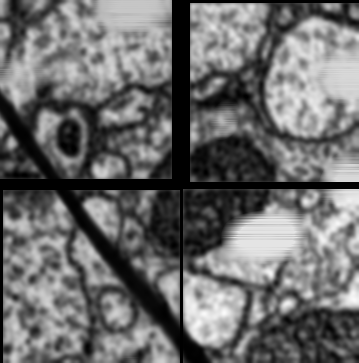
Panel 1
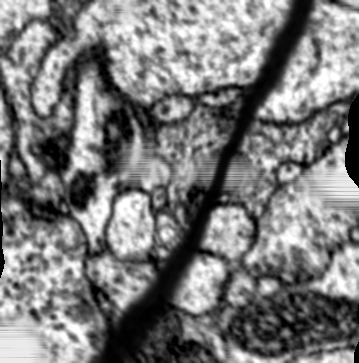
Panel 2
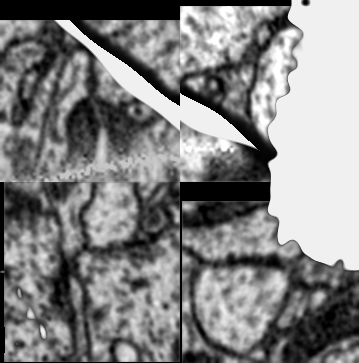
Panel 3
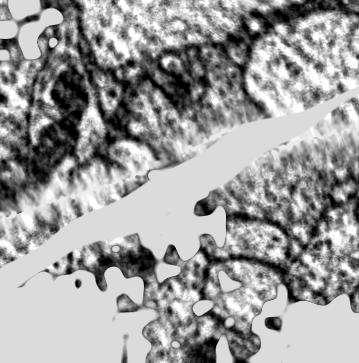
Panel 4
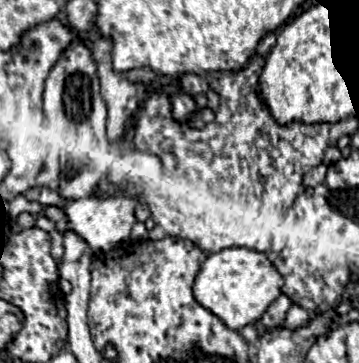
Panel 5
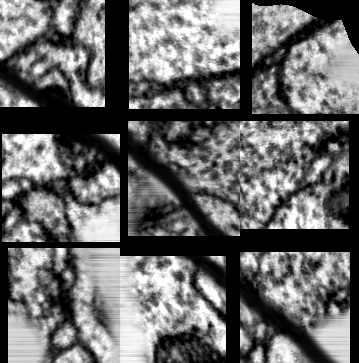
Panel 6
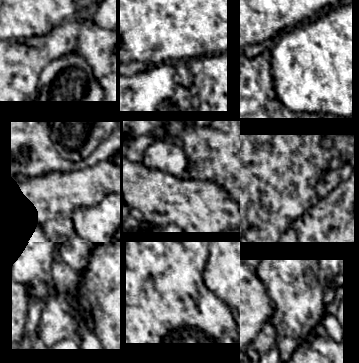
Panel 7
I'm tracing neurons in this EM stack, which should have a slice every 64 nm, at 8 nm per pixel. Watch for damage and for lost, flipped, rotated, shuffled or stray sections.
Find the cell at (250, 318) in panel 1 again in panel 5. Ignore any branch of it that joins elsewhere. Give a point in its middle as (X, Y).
(276, 316)

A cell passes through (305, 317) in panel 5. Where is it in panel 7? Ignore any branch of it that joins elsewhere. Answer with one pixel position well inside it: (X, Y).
(269, 362)

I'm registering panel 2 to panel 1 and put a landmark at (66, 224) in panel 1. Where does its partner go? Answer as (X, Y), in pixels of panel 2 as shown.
(78, 243)

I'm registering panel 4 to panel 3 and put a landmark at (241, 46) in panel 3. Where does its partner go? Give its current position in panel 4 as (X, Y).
(228, 26)

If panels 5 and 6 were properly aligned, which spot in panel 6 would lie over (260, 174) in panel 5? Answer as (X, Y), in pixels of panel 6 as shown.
(250, 168)

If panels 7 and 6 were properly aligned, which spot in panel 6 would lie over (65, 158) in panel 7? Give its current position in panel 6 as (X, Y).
(64, 159)

